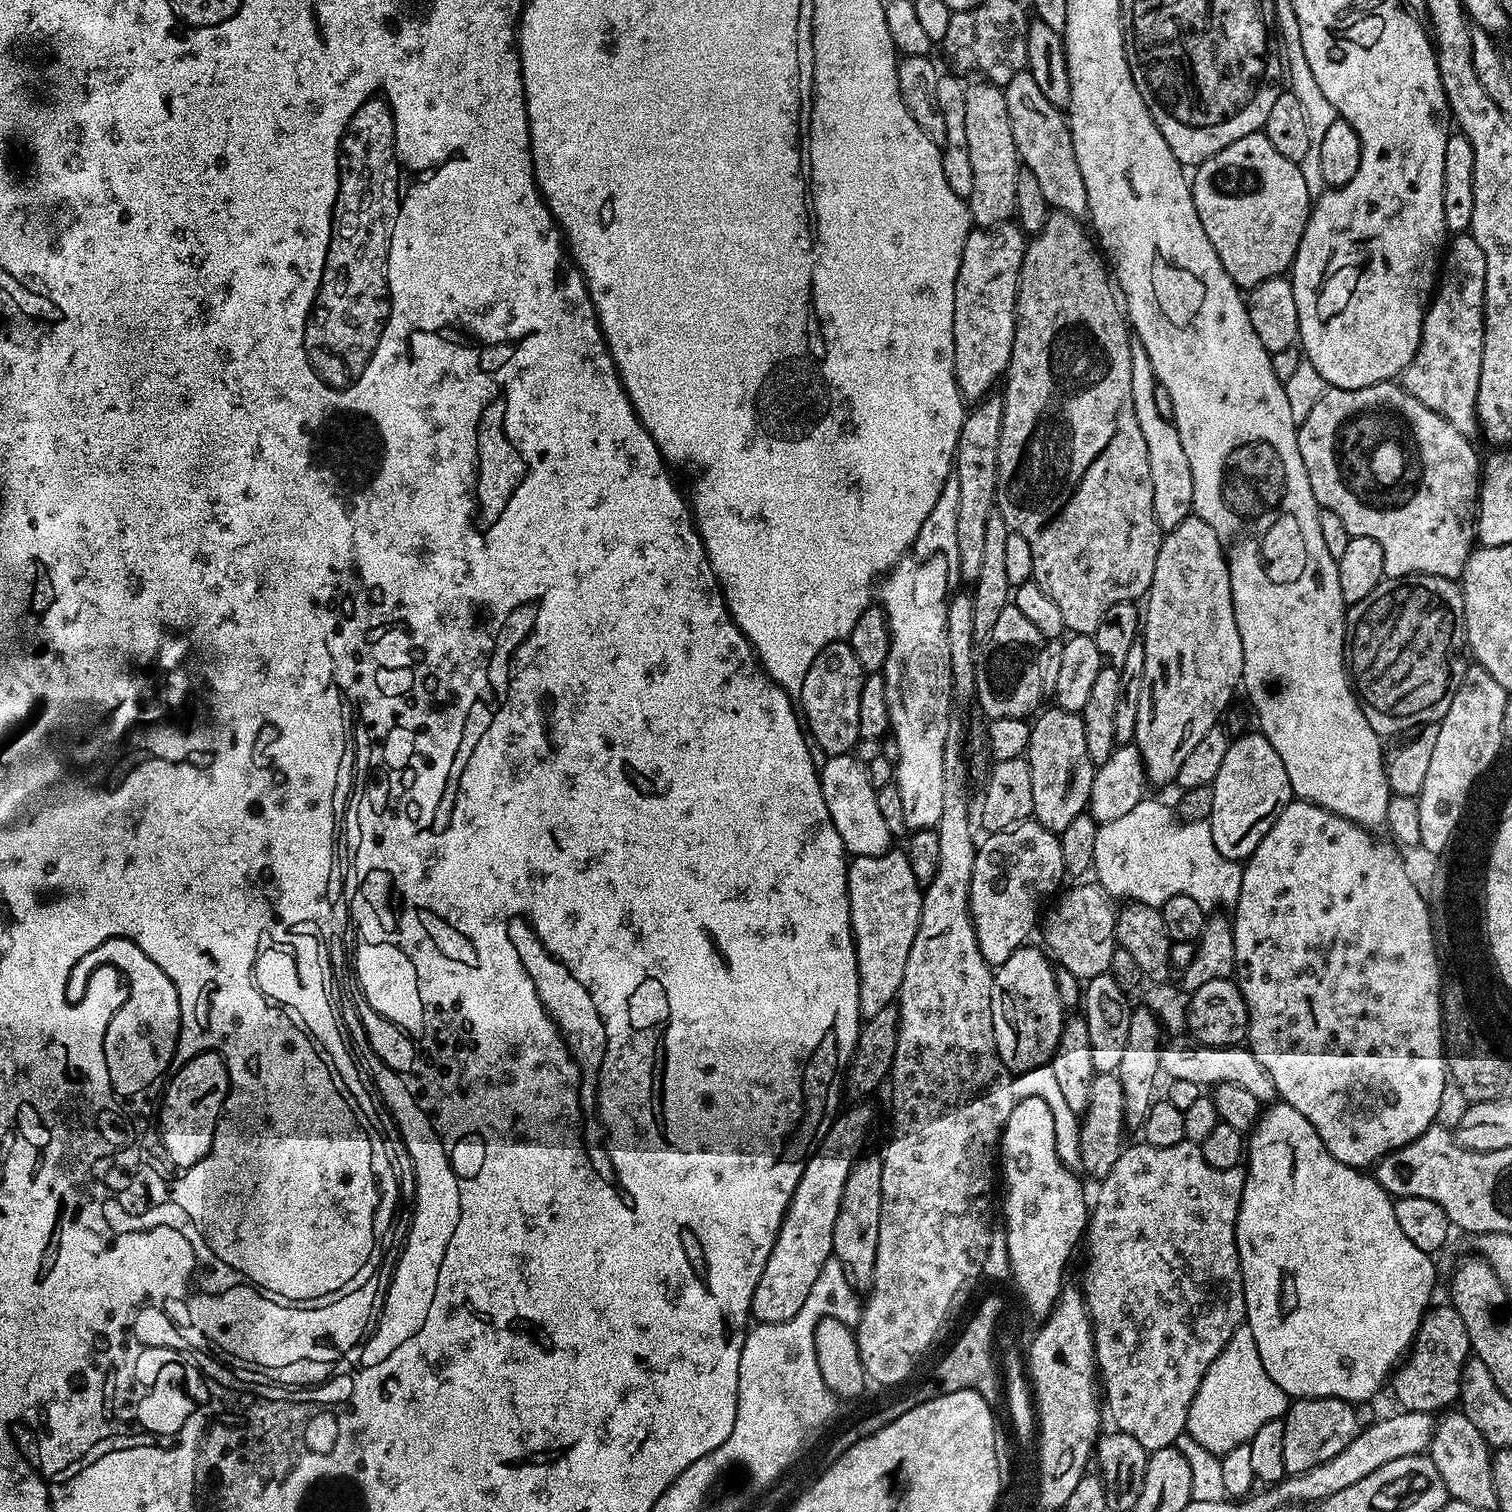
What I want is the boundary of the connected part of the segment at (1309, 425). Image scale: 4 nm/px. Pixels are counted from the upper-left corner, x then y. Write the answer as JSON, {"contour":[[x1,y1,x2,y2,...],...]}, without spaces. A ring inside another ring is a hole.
{"contour":[[1396,382,1375,384,1358,390,1329,387,1318,402,1318,406,1314,406,1312,413,1298,425,1296,437,1298,438,1298,450,1302,454,1302,462,1306,466,1306,474,1310,478,1310,490,1314,494,1317,504,1321,508,1338,514,1338,518,1342,518,1342,526,1346,526,1349,536,1374,538,1374,542,1378,542,1378,546,1382,546,1385,577,1441,576,1447,580,1463,577,1464,563,1472,555,1474,545,1478,540,1476,521,1480,502,1482,460,1481,457,1476,457,1476,452,1472,449,1473,441,1469,437,1463,436,1449,420,1442,418,1442,414,1430,410,1430,406,1422,406,1422,402,1418,402,1418,398,1411,396]]}

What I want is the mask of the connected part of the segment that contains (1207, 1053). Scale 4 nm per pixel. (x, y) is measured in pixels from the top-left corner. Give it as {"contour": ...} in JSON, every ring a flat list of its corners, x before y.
{"contour":[[1165,1043,1161,1047,1160,1070,1165,1077,1168,1076,1169,1081,1194,1082,1201,1086,1218,1084,1242,1086,1242,1090,1250,1090,1250,1094,1254,1094,1254,1098,1258,1098,1261,1102,1272,1102,1277,1099,1274,1078,1270,1078,1270,1074,1262,1066,1262,1062,1258,1062,1258,1058,1254,1058,1251,1048,1247,1046,1213,1048,1211,1044,1191,1043]]}

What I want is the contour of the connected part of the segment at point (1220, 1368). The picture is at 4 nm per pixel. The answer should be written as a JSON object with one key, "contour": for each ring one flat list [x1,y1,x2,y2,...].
{"contour":[[1242,1326,1206,1370,1188,1411,1186,1432,1198,1447,1219,1458,1239,1444,1247,1444,1261,1426,1281,1419,1289,1407,1290,1398,1266,1372,1254,1334]]}

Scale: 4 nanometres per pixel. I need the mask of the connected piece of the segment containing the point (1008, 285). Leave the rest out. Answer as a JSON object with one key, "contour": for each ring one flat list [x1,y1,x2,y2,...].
{"contour":[[1015,223,999,224,996,228,976,228,969,231,966,238,966,246,962,250,962,262,958,266,958,278,954,286,954,374,958,382,960,395,968,402,979,402,993,391,996,383,1001,383,1002,377,1008,371,1008,363,1012,357,1012,343,1014,342,1014,330,1016,329,1016,295,1020,289,1020,271,1024,261,1026,236]]}

